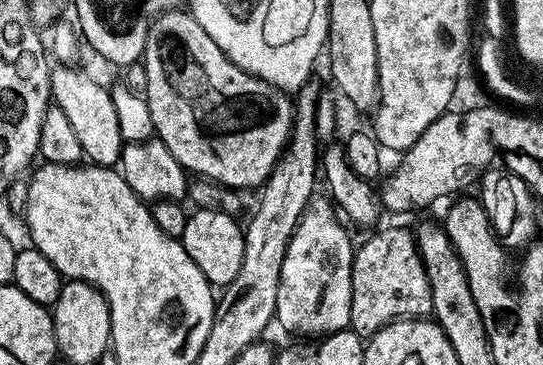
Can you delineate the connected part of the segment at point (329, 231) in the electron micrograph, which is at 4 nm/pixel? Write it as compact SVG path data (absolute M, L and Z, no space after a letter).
M327 196L310 198L290 238L277 288L275 319L300 338L319 338L347 329L351 318L352 264L355 245L338 222L336 208Z

